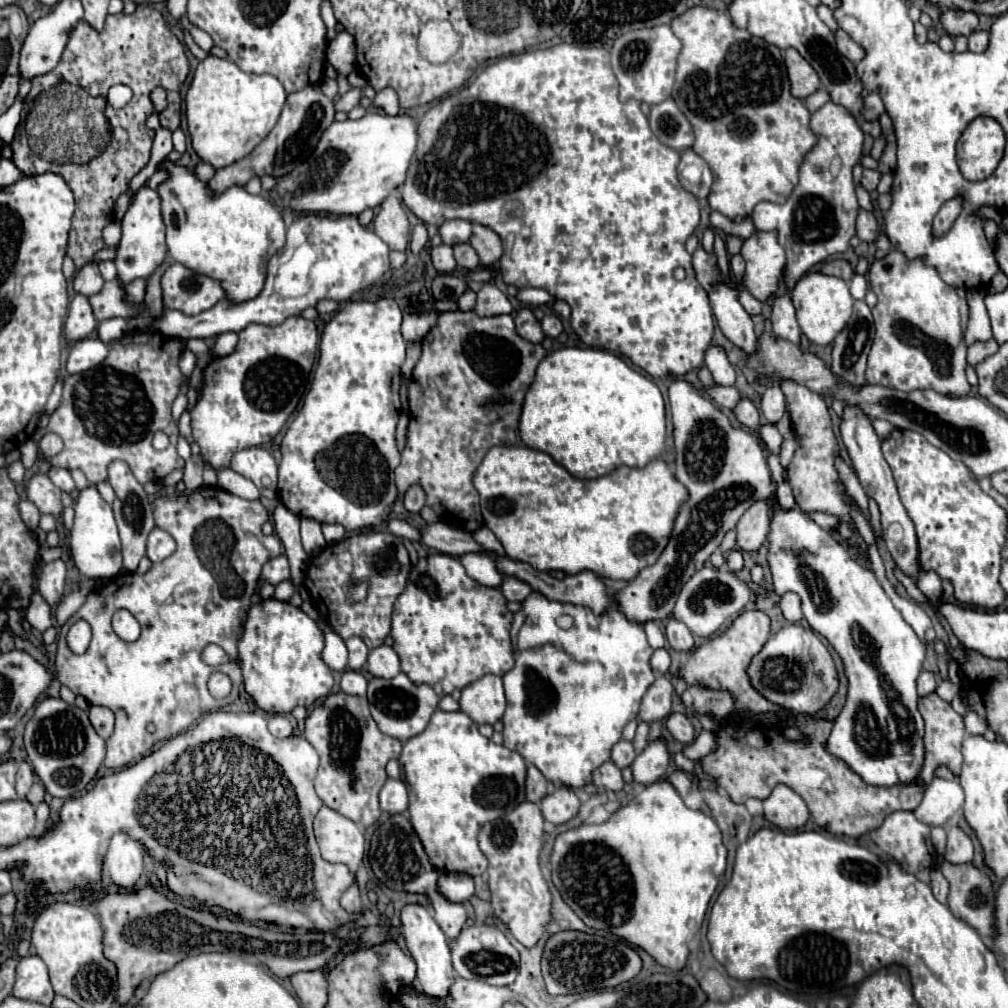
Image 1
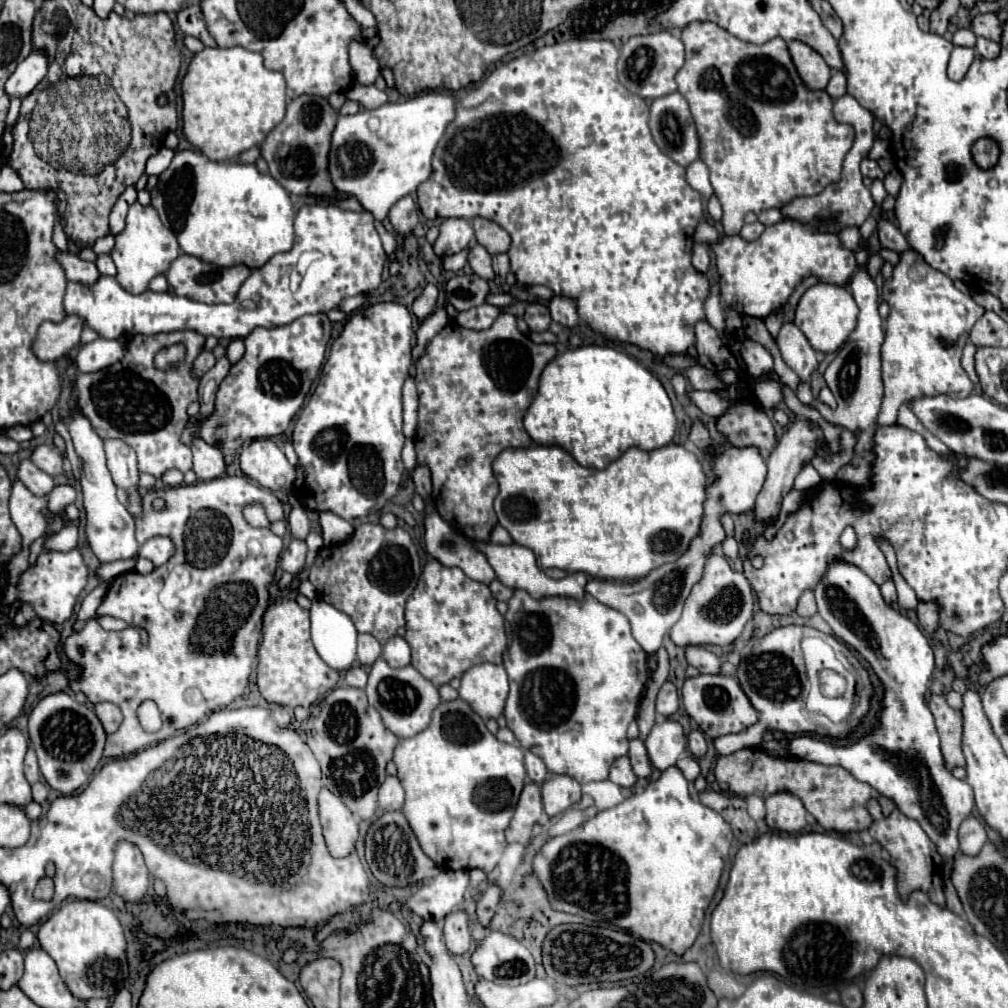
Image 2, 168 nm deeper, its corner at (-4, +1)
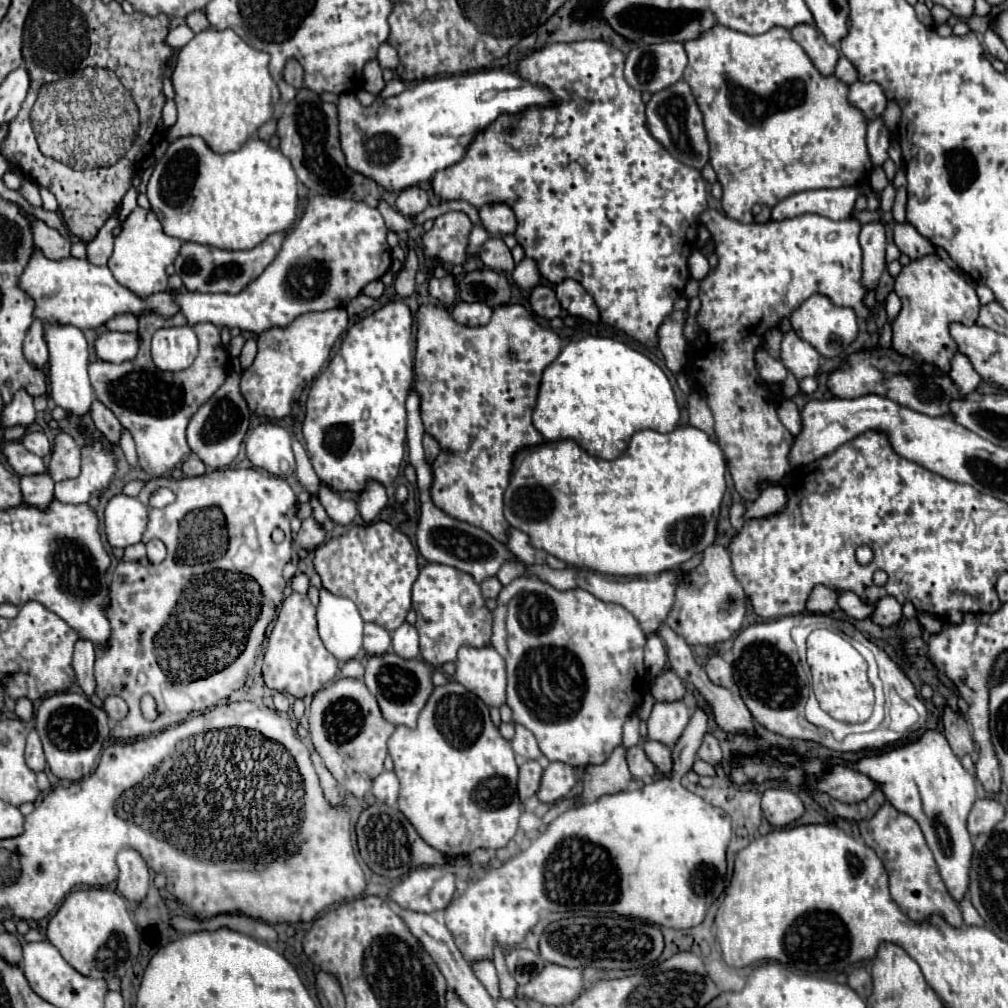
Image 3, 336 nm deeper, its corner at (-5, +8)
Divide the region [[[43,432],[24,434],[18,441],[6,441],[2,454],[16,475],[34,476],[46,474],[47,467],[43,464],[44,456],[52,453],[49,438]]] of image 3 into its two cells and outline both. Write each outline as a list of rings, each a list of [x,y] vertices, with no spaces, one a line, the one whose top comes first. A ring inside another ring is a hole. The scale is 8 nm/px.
[[[43,432],[28,433],[26,435],[24,434],[19,441],[22,442],[23,446],[25,446],[29,452],[40,456],[40,458],[44,458],[44,456],[48,454],[51,455],[52,453],[51,442],[49,442],[49,438],[45,435]]]
[[[19,440],[6,441],[2,454],[19,477],[46,474],[47,467],[43,464],[43,458],[29,452]]]

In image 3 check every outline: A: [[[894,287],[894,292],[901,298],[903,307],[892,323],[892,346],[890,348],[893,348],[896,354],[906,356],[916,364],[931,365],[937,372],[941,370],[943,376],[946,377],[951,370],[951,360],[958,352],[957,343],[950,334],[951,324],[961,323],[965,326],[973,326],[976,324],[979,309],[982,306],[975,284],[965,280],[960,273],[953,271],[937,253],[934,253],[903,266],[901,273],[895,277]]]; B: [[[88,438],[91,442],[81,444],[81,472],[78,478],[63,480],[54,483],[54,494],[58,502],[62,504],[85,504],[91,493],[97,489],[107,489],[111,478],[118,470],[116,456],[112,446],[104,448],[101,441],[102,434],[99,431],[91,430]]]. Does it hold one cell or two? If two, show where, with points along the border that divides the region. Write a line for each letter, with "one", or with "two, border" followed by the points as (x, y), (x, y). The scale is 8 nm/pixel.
A: one
B: one

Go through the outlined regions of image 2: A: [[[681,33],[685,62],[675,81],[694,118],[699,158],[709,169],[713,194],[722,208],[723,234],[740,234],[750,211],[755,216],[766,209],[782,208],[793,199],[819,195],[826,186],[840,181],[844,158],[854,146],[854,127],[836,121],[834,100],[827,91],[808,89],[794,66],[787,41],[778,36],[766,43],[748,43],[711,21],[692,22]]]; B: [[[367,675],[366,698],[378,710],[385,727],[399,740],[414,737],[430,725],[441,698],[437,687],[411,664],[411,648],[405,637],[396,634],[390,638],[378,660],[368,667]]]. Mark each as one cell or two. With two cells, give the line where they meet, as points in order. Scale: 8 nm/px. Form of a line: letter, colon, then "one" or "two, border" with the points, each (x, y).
A: one
B: two, border (381, 655), (395, 668), (411, 664)

